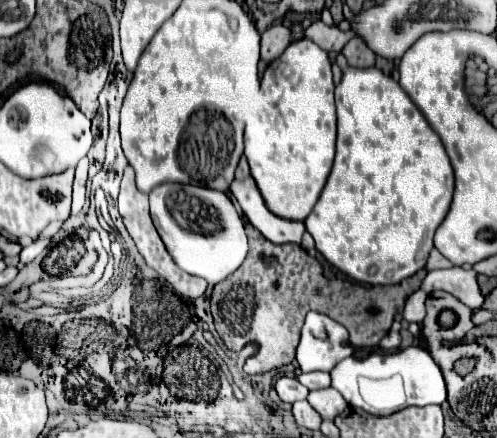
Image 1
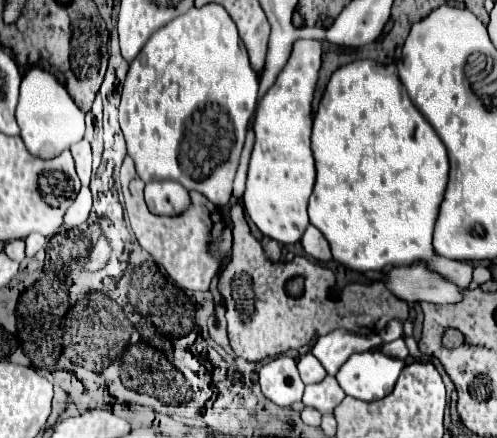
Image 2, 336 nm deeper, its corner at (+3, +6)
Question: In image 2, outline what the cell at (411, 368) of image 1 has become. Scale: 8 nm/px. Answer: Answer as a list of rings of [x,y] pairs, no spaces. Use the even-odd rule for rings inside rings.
[[[381,350],[353,354],[337,372],[337,382],[345,394],[359,400],[381,400],[399,378],[403,360],[385,356]]]

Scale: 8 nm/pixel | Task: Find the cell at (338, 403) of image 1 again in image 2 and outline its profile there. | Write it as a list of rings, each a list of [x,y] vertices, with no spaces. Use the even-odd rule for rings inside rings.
[[[327,376],[323,382],[305,386],[303,404],[317,408],[321,414],[327,414],[327,412],[333,412],[343,398],[345,398],[345,392],[337,384],[337,380],[333,376]]]

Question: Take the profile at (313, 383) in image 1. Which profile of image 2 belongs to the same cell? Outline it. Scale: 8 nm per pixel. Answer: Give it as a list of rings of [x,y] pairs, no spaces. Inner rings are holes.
[[[311,352],[303,354],[303,356],[299,358],[297,366],[299,366],[299,372],[301,372],[301,380],[303,380],[305,384],[321,382],[321,380],[327,376],[325,368],[321,366],[321,362],[319,362]]]

